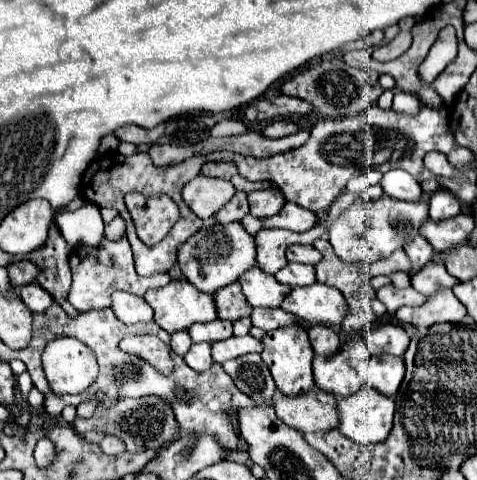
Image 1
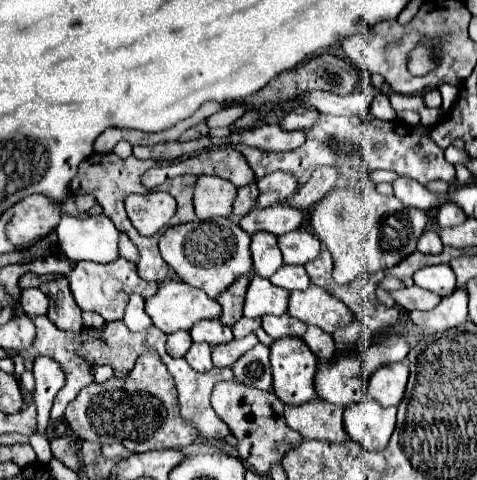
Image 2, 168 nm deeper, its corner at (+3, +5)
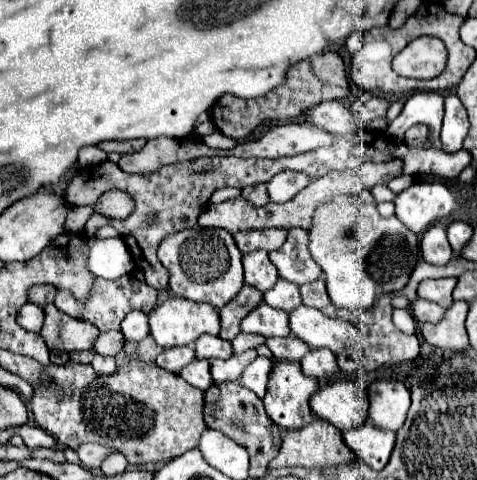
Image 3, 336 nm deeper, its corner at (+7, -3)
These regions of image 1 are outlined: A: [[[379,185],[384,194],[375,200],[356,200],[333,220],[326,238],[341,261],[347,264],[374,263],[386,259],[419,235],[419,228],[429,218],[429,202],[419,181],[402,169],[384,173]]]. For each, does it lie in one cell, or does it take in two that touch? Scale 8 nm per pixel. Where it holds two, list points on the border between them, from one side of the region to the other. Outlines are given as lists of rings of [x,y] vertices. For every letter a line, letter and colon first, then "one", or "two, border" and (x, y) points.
A: two, border (384, 194), (402, 200), (417, 200), (423, 197)

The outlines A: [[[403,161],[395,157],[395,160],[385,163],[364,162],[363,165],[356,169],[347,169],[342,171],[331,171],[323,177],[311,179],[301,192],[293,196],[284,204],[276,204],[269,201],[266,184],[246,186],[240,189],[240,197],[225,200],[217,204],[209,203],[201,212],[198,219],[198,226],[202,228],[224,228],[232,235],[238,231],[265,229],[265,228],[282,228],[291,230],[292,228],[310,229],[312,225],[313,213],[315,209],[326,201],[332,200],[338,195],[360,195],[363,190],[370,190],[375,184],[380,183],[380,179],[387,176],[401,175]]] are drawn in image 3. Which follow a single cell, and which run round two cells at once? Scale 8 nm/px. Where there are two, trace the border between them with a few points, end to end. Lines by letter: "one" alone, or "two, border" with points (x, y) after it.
A: two, border (240, 197), (243, 197), (253, 206), (260, 206), (269, 202)

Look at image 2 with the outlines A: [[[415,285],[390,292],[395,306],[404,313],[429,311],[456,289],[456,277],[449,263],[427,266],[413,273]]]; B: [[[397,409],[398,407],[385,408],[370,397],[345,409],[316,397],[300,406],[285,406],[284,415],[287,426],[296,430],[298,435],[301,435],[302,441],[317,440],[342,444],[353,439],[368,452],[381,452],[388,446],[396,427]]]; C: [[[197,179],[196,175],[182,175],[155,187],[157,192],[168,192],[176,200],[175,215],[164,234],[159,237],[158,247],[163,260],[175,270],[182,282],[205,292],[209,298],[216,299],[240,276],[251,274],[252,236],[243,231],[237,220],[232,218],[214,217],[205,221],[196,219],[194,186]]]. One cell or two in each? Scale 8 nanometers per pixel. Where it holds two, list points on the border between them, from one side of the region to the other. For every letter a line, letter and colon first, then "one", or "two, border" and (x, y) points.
A: two, border (415, 285), (429, 289), (442, 296)
B: two, border (344, 409), (342, 412), (343, 427), (350, 438)
C: two, border (195, 220), (181, 223), (167, 226)

